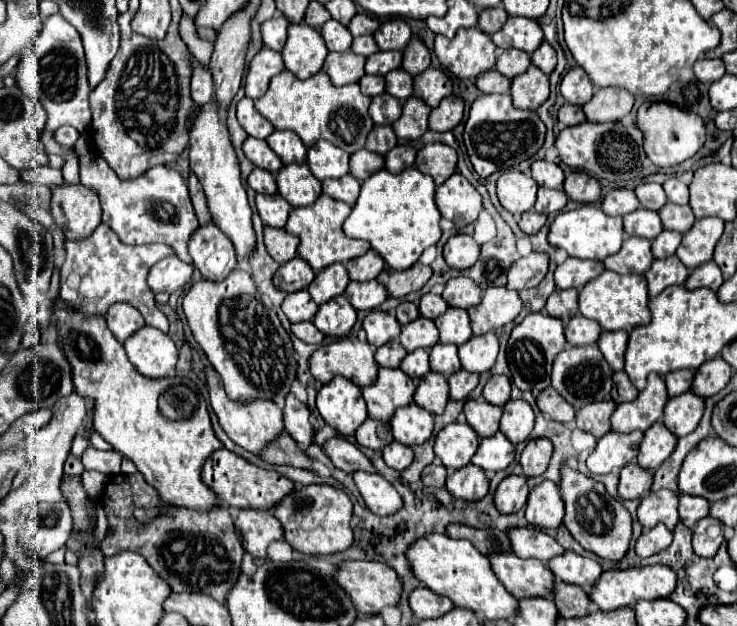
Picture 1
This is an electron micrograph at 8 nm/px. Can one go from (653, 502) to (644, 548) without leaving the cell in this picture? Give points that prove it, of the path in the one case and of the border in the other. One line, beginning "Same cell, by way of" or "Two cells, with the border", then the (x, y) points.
Two cells, with the border (643, 530), (652, 529), (652, 527), (655, 527), (659, 524), (664, 524), (668, 529), (673, 530)

